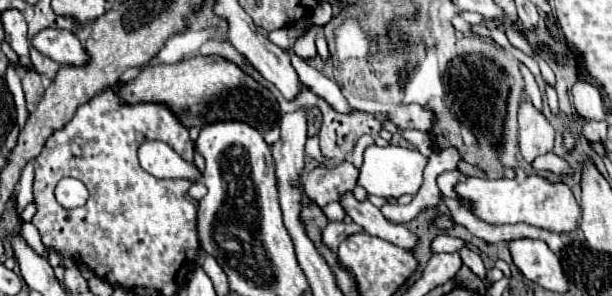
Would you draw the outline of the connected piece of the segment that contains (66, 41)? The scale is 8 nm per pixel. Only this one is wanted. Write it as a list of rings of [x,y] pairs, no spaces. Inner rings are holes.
[[[44,28],[32,38],[32,46],[42,52],[44,56],[56,60],[60,66],[68,64],[84,64],[88,60],[82,42],[76,38],[74,32],[64,32],[60,28]]]

